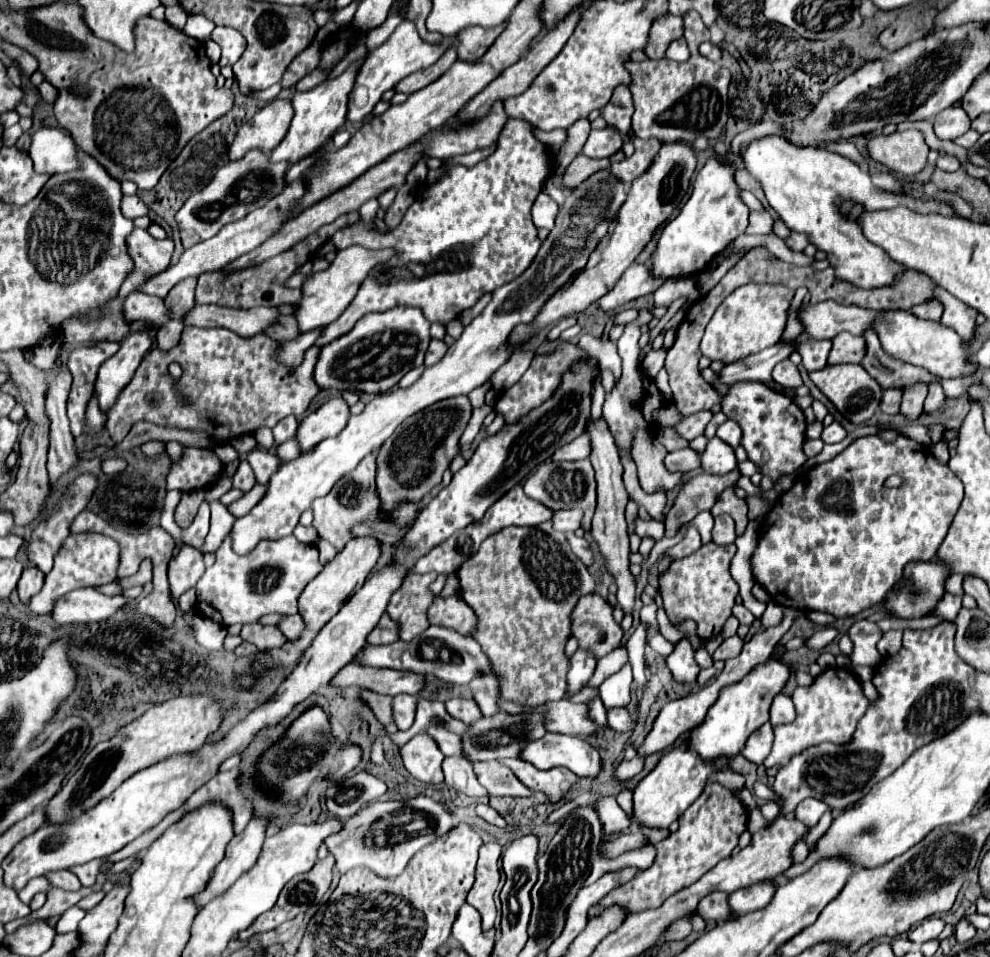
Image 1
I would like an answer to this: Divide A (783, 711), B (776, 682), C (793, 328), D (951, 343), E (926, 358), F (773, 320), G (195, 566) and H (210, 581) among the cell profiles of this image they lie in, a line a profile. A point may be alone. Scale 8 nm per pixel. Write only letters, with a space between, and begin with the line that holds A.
A
B
C
D E
F
G
H

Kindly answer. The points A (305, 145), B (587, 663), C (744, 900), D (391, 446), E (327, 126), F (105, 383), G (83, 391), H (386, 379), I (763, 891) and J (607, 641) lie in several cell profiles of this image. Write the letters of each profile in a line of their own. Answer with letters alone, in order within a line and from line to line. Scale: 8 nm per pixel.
A E
B
C I
D
F
G
H
J

